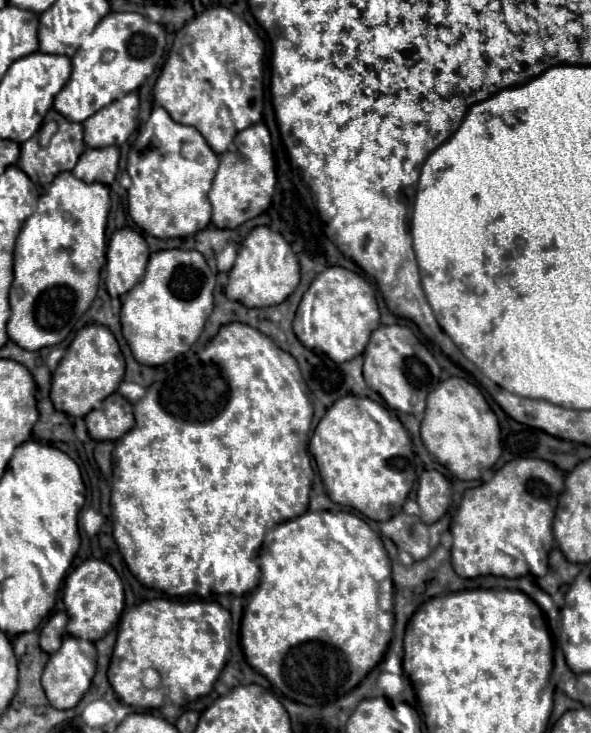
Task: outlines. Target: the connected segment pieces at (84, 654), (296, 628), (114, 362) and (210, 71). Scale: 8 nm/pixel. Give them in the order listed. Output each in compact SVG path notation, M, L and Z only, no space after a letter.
M66 636L64 642L62 642L62 648L58 652L50 654L50 660L48 660L44 674L42 674L42 688L46 692L48 702L56 710L74 708L80 702L80 698L84 696L84 692L90 688L90 682L94 678L94 670L96 670L94 642L78 640L74 636Z
M308 510L270 530L257 555L262 561L260 586L254 590L242 618L242 650L246 662L294 702L324 706L346 696L382 661L392 638L392 568L380 536L350 512Z
M100 324L84 326L76 332L64 358L52 374L50 400L56 410L70 416L86 416L90 410L100 408L104 398L116 392L124 376L124 356L114 334Z
M222 6L204 10L194 20L190 20L182 30L176 32L172 50L154 86L154 104L166 108L176 122L194 126L216 154L226 151L237 152L234 144L236 134L260 122L262 118L262 56L264 42L246 24L246 20L242 20L240 16Z

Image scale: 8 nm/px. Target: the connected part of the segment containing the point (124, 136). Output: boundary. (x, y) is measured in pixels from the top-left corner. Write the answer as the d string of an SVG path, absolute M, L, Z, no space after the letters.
M126 94L82 122L84 142L90 148L122 146L136 128L138 94Z

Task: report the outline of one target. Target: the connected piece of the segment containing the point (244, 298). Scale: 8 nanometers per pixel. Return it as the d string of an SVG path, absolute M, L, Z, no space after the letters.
M256 226L238 250L236 264L228 273L226 296L248 308L264 308L284 302L300 282L298 258L290 244L268 226Z

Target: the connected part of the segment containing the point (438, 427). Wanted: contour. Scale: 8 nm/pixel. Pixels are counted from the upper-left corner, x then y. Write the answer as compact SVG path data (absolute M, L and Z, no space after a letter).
M464 378L444 380L428 396L428 406L420 426L426 450L460 480L478 480L484 470L492 468L502 454L498 418L488 406L482 392Z

